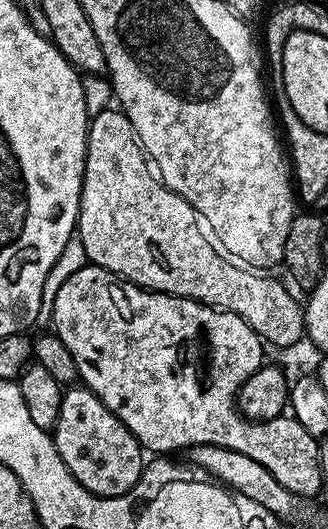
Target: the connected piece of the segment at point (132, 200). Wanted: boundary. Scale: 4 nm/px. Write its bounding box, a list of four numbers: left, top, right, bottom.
[76,109,305,347]

